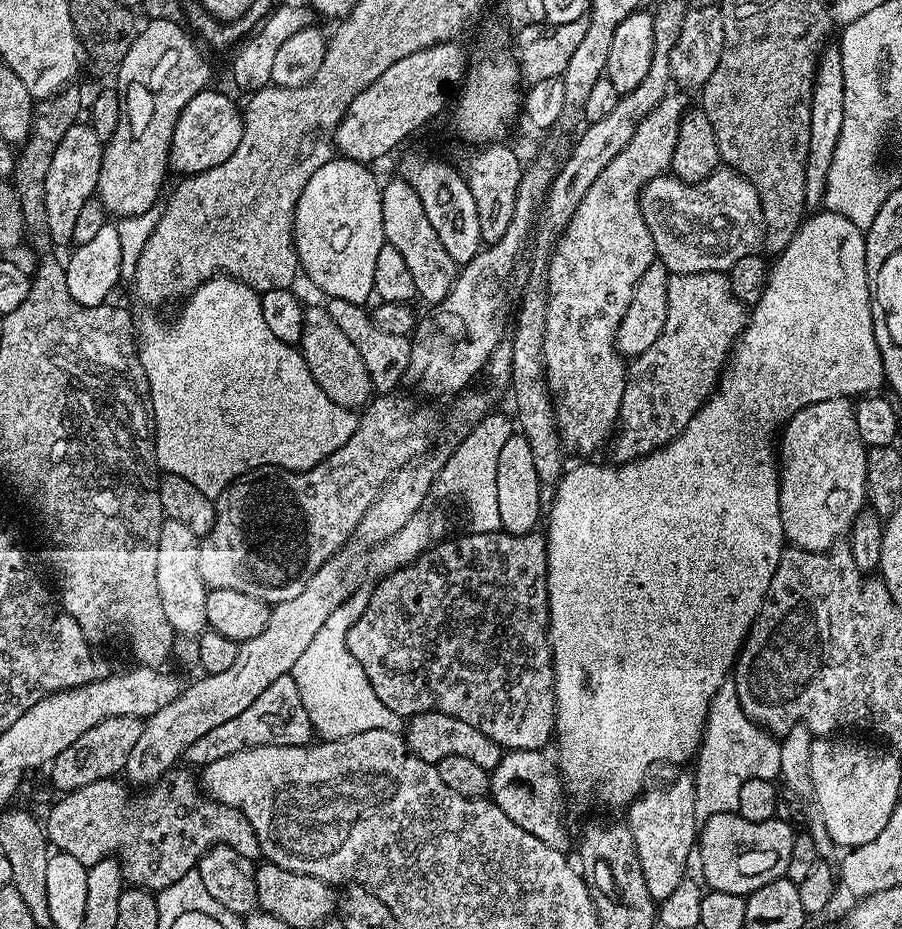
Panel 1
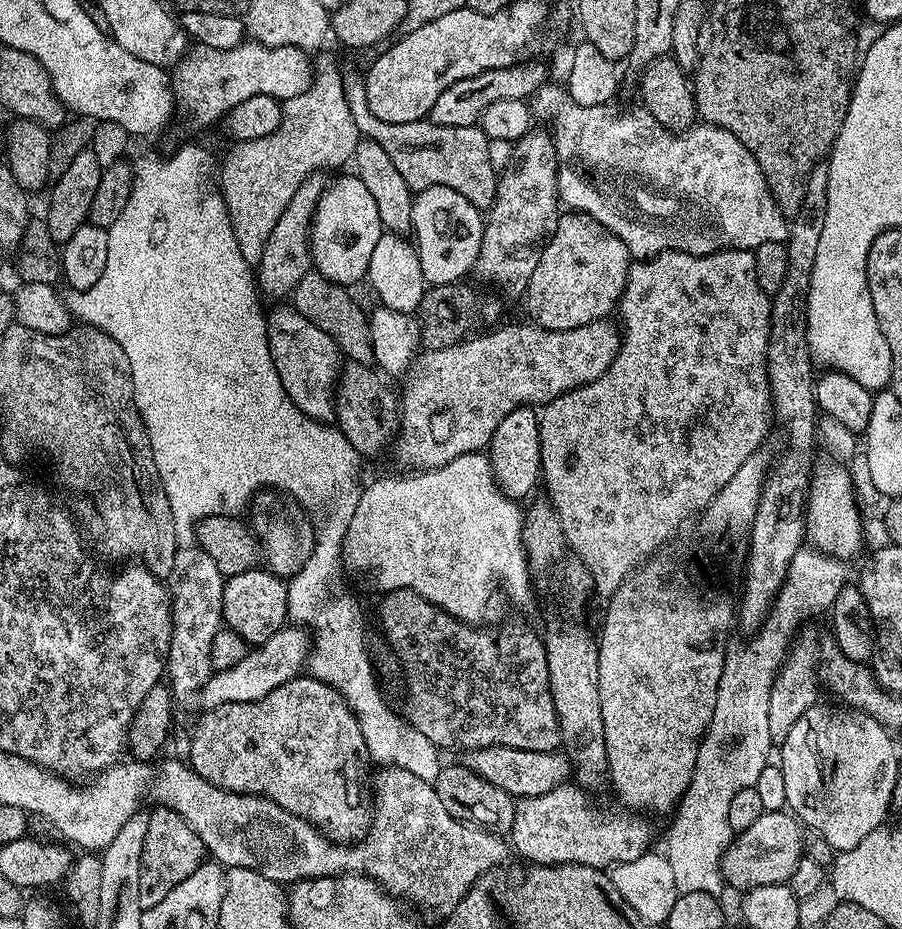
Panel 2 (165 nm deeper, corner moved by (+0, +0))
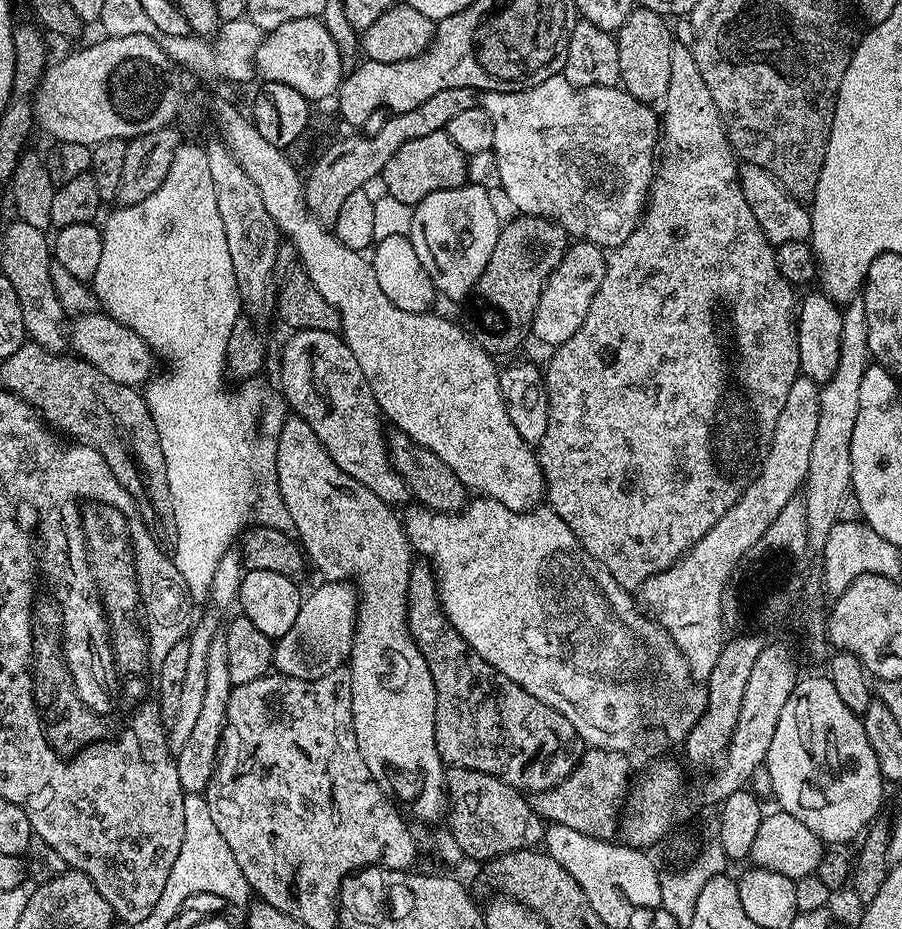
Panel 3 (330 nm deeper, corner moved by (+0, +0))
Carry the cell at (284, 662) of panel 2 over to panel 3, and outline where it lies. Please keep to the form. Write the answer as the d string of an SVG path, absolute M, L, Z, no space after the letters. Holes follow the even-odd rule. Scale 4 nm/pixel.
M320 582L300 602L298 618L286 634L275 641L272 667L279 675L313 680L330 674L351 657L352 639L356 633L357 593L348 582Z

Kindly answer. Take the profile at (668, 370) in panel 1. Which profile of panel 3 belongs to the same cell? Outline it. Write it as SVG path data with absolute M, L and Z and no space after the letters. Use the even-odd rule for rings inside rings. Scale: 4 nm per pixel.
M680 42L673 43L670 50L670 86L666 86L666 94L662 101L662 107L664 107L664 112L662 108L663 147L666 146L670 151L680 153L677 156L670 157L665 164L663 161L657 167L656 177L652 180L652 187L648 193L648 203L643 216L640 218L640 223L632 231L630 238L626 238L626 242L622 242L617 248L611 249L607 253L606 259L608 265L606 266L606 274L602 278L602 286L598 286L598 294L594 294L594 302L590 302L590 310L586 310L586 318L582 318L582 326L578 326L578 334L574 334L574 338L570 338L566 342L555 345L553 352L556 353L549 358L548 369L545 367L542 372L544 388L548 391L548 421L546 422L546 434L538 446L538 455L540 458L540 469L544 475L547 507L556 512L558 518L562 518L562 522L566 522L566 526L570 526L576 541L609 572L614 578L614 582L618 582L620 588L627 588L629 590L639 590L642 582L646 582L646 578L666 570L675 560L679 560L685 552L690 551L708 533L710 526L714 526L714 522L718 522L726 514L726 510L730 510L730 506L734 506L734 502L738 502L740 495L747 490L750 481L755 477L760 461L768 453L768 447L774 438L774 426L778 426L778 414L782 414L782 405L786 402L790 386L794 386L796 377L801 375L795 321L798 307L797 289L790 282L786 282L786 278L782 278L782 270L778 270L775 247L766 238L762 226L758 226L758 218L754 218L754 210L750 210L750 202L746 202L746 194L740 185L741 178L738 160L733 153L732 145L728 142L728 132L724 129L724 118L720 115L718 106L714 106L714 97L710 95L710 90L706 87L706 81L698 70L698 62L694 58L692 48Z

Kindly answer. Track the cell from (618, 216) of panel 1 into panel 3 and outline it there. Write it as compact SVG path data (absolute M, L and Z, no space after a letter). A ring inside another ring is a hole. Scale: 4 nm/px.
M587 242L573 243L550 274L538 298L531 335L549 346L574 338L574 334L578 334L578 326L582 326L582 318L586 318L586 310L590 310L590 302L594 302L594 294L598 294L598 286L602 286L607 265L605 249Z

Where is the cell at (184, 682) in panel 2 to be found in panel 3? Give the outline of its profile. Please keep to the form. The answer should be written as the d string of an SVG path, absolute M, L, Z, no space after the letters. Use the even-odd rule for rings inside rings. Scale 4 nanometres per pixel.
M217 638L208 647L206 698L202 702L202 710L198 713L198 723L195 724L194 731L190 733L186 746L182 746L182 750L175 753L178 782L185 794L189 792L207 793L208 784L216 769L216 758L220 754L220 739L226 722L226 706L233 687L230 682L230 669L226 666L226 646L223 639Z

